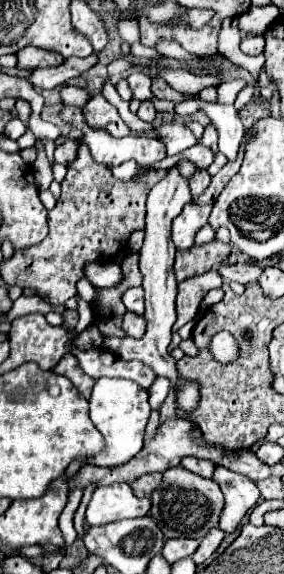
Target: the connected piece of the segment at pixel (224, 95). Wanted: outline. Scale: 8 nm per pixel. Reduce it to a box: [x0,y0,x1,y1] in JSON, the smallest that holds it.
[217,78,245,102]

